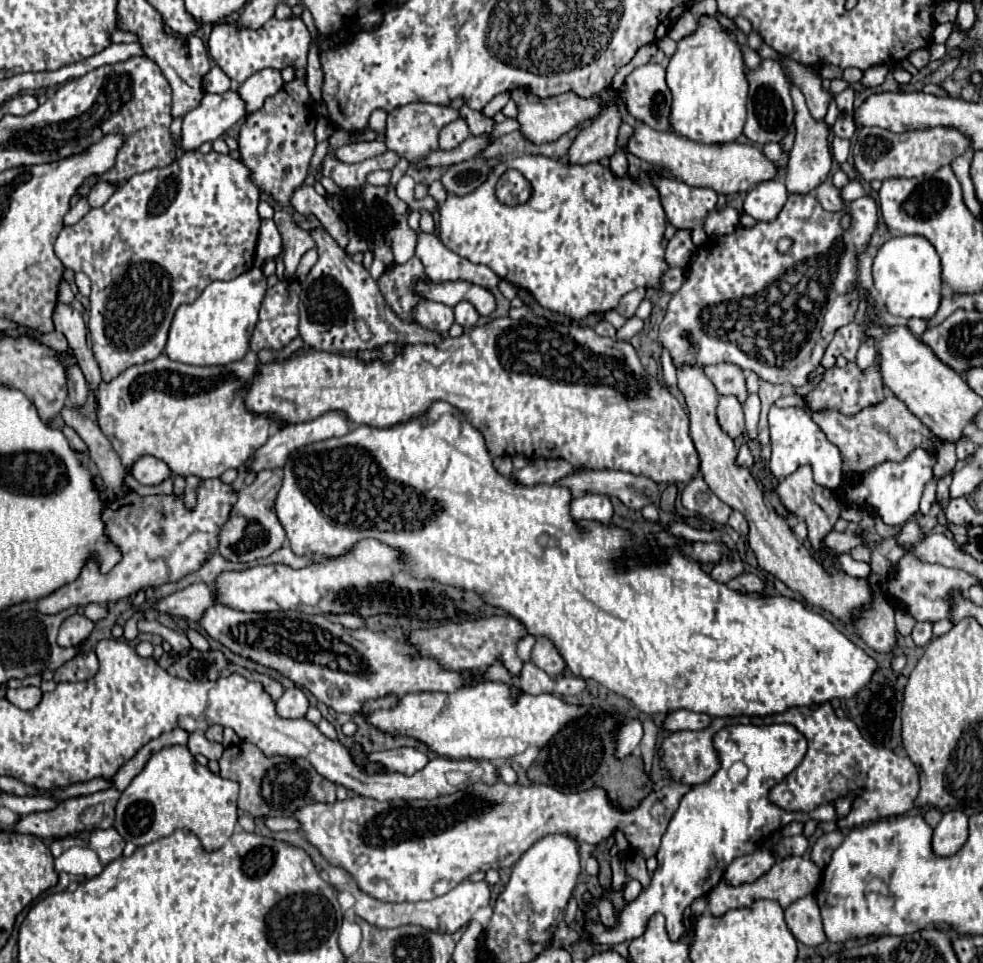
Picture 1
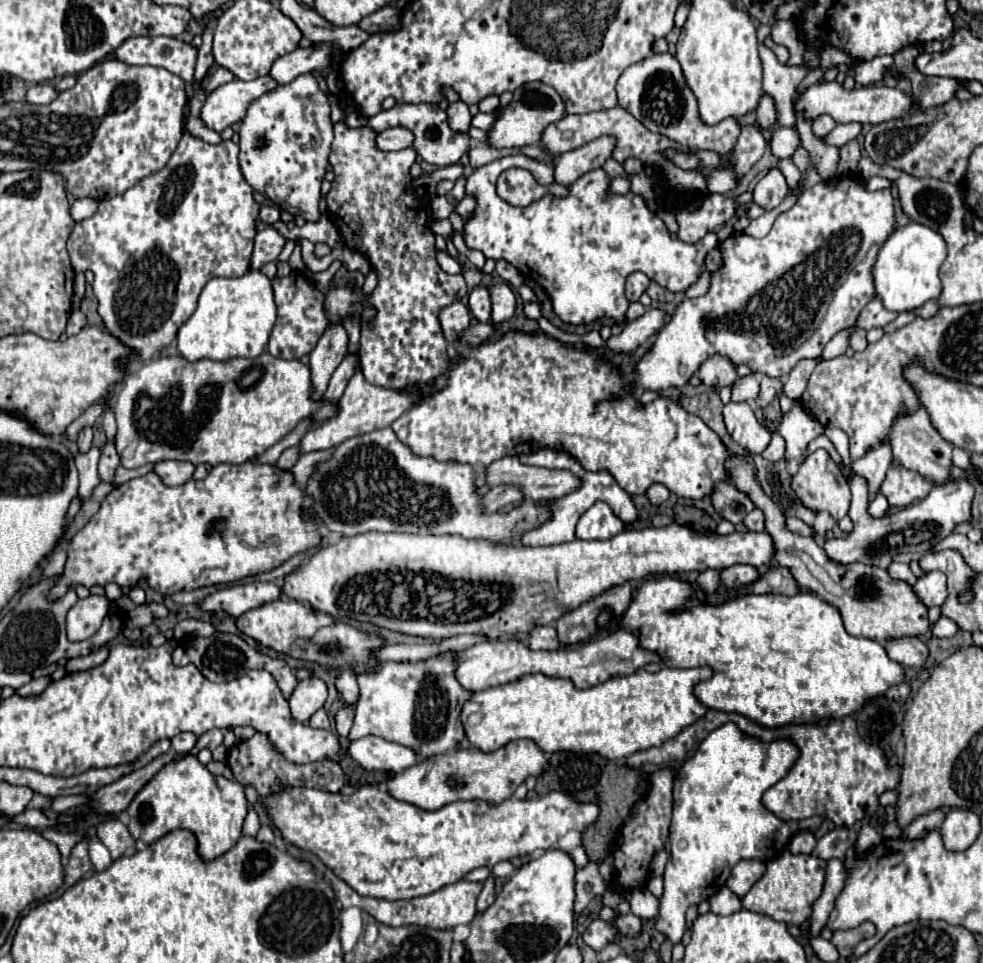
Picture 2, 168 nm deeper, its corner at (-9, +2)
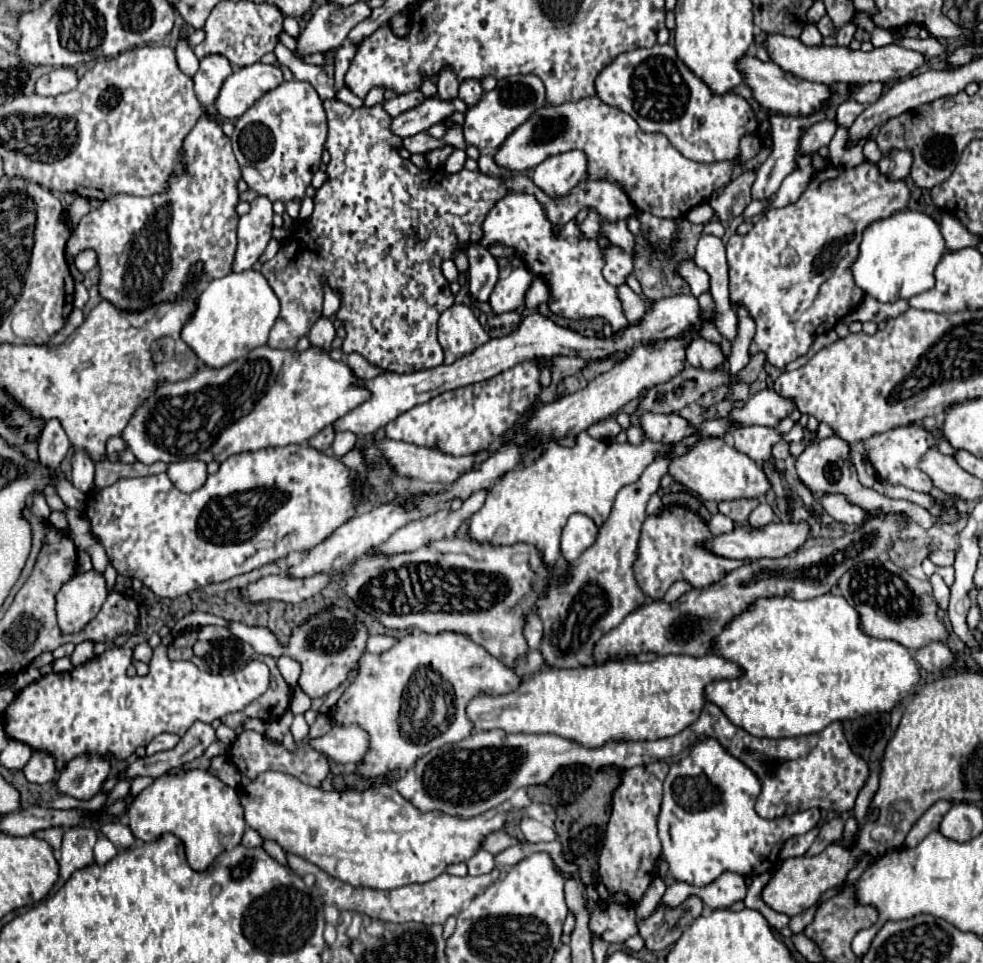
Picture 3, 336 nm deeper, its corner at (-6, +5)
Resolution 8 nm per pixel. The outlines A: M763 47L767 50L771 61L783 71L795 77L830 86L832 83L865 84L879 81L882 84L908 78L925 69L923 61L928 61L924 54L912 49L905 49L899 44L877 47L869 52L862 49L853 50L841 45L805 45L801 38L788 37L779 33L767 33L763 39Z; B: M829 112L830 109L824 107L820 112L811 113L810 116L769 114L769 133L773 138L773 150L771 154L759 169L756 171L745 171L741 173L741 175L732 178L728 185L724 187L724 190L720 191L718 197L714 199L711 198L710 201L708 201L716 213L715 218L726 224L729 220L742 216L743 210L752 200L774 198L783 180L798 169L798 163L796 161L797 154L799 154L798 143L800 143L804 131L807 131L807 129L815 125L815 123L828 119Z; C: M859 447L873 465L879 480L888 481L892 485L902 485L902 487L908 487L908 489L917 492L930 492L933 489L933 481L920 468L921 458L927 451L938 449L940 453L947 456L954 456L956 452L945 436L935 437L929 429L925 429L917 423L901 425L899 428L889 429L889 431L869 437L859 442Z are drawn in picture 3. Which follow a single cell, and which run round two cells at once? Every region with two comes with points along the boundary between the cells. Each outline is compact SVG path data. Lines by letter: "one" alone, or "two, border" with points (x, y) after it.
A: one
B: two, border (756, 171), (755, 178), (750, 187), (750, 197), (752, 199)
C: one

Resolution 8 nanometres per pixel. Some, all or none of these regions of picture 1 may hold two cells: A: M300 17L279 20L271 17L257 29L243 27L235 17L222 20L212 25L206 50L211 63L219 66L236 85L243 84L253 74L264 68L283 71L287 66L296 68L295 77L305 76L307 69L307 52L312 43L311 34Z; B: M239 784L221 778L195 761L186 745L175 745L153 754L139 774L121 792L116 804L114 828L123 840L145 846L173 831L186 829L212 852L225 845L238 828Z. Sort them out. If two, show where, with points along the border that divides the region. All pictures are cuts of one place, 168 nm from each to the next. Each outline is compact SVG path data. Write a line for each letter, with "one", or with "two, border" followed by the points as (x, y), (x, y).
A: one
B: one

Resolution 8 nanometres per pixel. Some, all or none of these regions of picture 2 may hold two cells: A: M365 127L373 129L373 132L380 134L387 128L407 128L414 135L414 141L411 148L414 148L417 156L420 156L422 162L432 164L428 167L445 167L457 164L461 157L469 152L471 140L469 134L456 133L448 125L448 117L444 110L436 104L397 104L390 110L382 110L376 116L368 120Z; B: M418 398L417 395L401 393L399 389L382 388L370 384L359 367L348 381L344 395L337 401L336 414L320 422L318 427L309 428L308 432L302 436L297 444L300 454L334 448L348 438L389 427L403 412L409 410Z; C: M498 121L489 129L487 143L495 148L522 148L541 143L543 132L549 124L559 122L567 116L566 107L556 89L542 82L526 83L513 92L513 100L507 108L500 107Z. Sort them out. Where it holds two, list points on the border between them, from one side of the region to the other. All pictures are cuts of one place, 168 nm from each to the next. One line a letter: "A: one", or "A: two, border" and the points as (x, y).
A: one
B: one
C: one

